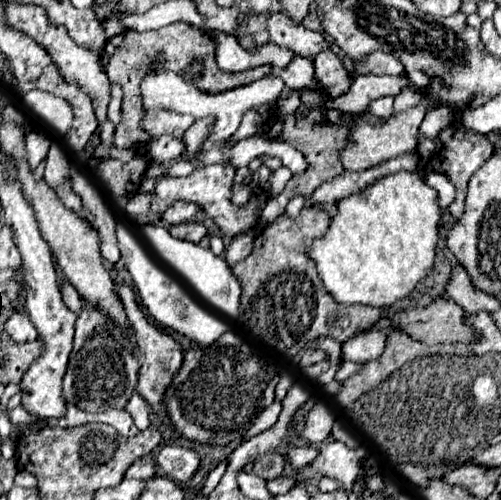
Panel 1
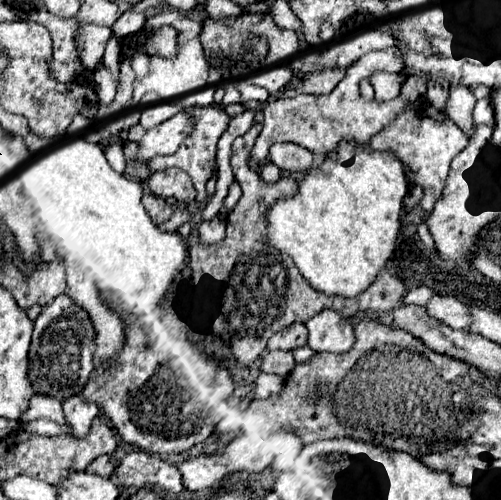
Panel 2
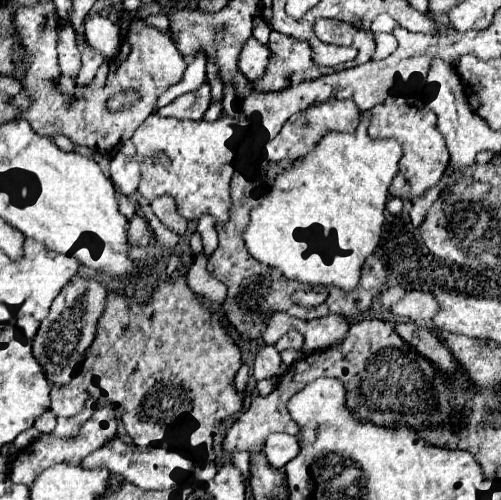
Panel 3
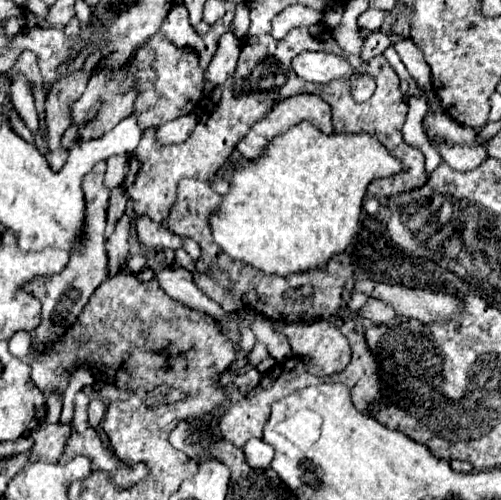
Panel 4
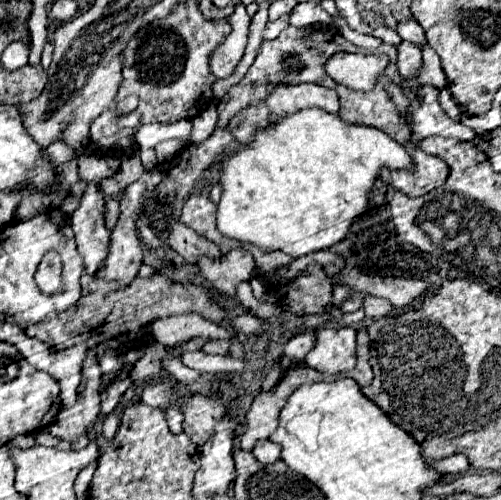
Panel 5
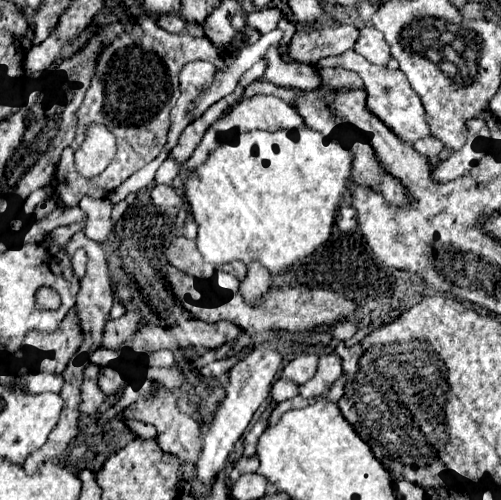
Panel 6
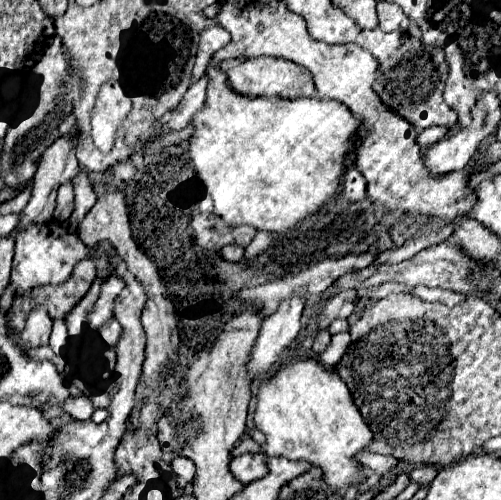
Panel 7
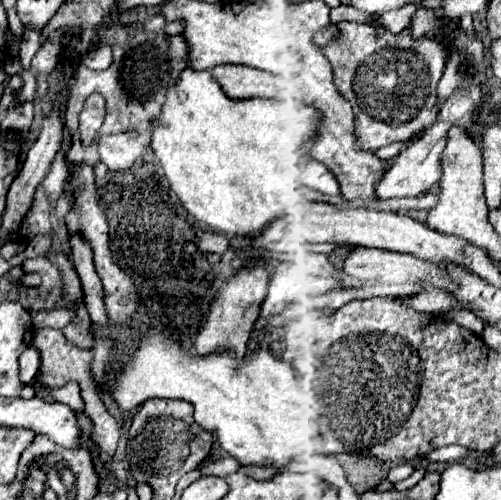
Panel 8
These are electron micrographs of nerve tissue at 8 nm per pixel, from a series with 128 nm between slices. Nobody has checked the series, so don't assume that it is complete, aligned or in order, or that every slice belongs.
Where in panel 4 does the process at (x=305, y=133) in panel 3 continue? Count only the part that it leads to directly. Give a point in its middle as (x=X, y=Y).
(x=307, y=107)

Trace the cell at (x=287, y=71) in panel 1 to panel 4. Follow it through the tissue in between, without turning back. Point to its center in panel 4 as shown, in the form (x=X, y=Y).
(x=225, y=64)

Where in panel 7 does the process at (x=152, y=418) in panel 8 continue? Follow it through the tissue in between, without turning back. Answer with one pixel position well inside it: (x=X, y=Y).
(x=206, y=426)

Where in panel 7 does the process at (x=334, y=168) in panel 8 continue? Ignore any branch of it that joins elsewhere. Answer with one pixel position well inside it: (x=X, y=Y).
(x=396, y=172)

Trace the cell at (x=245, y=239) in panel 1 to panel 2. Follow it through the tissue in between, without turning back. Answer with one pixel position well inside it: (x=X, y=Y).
(x=211, y=232)

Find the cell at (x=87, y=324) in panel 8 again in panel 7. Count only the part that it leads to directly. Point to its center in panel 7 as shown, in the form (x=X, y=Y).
(x=111, y=332)

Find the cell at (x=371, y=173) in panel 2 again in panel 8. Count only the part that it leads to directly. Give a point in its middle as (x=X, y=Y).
(x=234, y=163)

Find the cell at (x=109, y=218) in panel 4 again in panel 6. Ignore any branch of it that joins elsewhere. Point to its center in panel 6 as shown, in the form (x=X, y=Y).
(x=80, y=259)

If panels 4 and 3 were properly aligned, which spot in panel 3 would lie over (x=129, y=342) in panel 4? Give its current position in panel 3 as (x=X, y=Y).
(x=144, y=336)

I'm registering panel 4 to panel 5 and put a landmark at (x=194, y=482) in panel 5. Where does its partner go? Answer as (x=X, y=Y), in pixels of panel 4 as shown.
(x=180, y=487)

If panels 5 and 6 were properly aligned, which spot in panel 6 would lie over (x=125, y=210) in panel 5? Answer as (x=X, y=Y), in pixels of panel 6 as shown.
(x=108, y=243)

